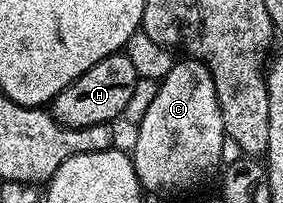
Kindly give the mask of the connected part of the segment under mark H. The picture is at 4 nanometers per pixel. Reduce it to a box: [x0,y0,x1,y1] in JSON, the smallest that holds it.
[50,51,138,129]

